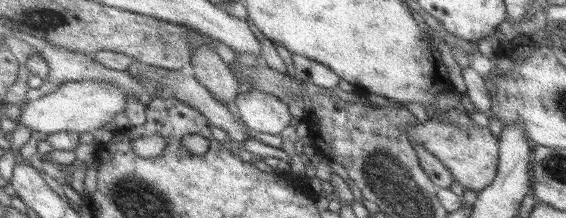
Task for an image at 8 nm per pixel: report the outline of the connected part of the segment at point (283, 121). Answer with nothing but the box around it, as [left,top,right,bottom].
[235,89,293,136]

